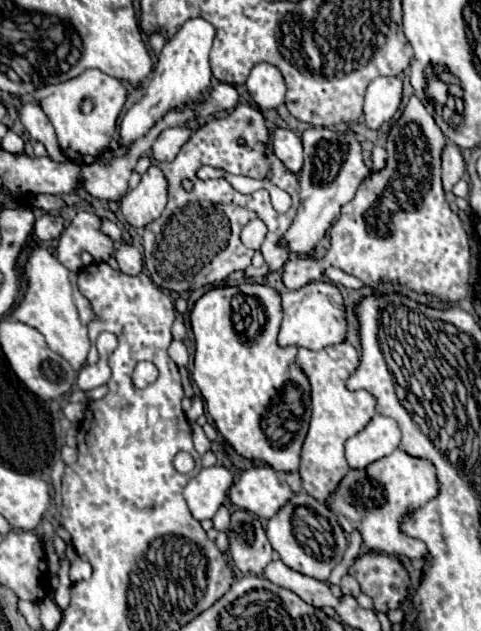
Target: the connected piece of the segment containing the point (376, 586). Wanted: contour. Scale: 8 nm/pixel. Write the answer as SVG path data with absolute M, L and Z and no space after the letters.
M379 552L357 556L347 574L353 576L361 590L373 600L375 612L399 608L411 590L411 576L405 566L397 558Z

